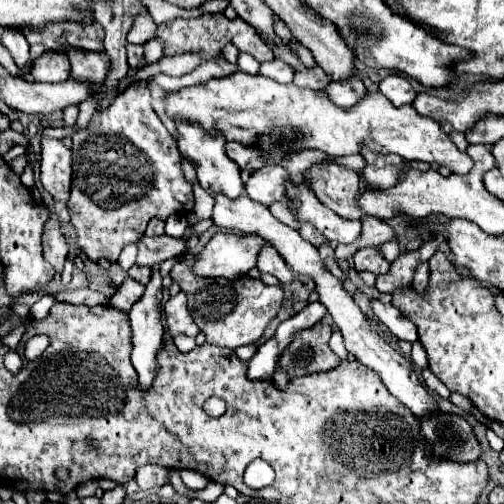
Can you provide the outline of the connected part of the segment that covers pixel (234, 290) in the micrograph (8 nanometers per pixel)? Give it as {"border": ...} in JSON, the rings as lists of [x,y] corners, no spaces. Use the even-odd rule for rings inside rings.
{"border":[[[192,258],[174,264],[170,276],[188,296],[188,310],[198,328],[206,334],[208,344],[224,346],[230,350],[246,344],[256,344],[268,324],[276,318],[284,300],[284,290],[280,286],[266,286],[262,280],[254,280],[250,276],[236,280],[196,276],[192,272]]]}

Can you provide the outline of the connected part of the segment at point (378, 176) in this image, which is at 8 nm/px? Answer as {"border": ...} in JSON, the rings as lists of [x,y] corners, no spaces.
{"border":[[[362,146],[360,152],[366,160],[366,168],[360,172],[360,176],[368,185],[376,189],[387,189],[394,186],[401,173],[414,169],[426,172],[431,165],[425,162],[407,161],[395,154],[381,154]]]}

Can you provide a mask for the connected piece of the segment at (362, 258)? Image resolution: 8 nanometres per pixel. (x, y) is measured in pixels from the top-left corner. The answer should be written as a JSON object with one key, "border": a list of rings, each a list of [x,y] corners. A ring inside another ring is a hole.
{"border":[[[362,248],[354,254],[354,268],[356,272],[368,270],[372,274],[386,274],[390,270],[390,264],[376,248]]]}

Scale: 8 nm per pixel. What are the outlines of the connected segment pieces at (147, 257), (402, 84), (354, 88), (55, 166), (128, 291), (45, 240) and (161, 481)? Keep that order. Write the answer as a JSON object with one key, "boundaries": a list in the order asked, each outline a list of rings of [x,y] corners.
{"boundaries":[[[[144,234],[144,236],[140,236],[136,246],[138,246],[136,264],[142,264],[142,266],[160,264],[164,260],[184,254],[184,250],[186,250],[186,242],[182,238],[172,238],[168,234],[162,234],[162,236],[146,236]]],[[[388,76],[380,82],[380,92],[394,104],[394,106],[404,106],[412,104],[416,98],[416,90],[404,76]]],[[[362,80],[358,82],[330,82],[324,92],[328,94],[328,98],[332,98],[332,102],[336,102],[336,106],[342,106],[342,108],[352,108],[356,106],[364,94],[366,94],[366,88],[362,84]]],[[[42,136],[40,180],[54,200],[68,202],[72,185],[72,150],[62,140]]],[[[126,278],[126,280],[122,282],[122,286],[118,288],[118,292],[110,298],[110,304],[112,304],[114,308],[122,310],[122,312],[130,312],[132,304],[142,298],[144,290],[146,290],[146,288],[144,288],[140,282],[136,282],[136,280],[132,280],[132,278]]],[[[46,230],[42,234],[42,248],[44,248],[44,258],[54,266],[56,272],[62,272],[70,250],[64,234],[60,230]]],[[[140,466],[136,472],[136,482],[140,490],[158,490],[168,482],[168,470],[162,466]]]]}

